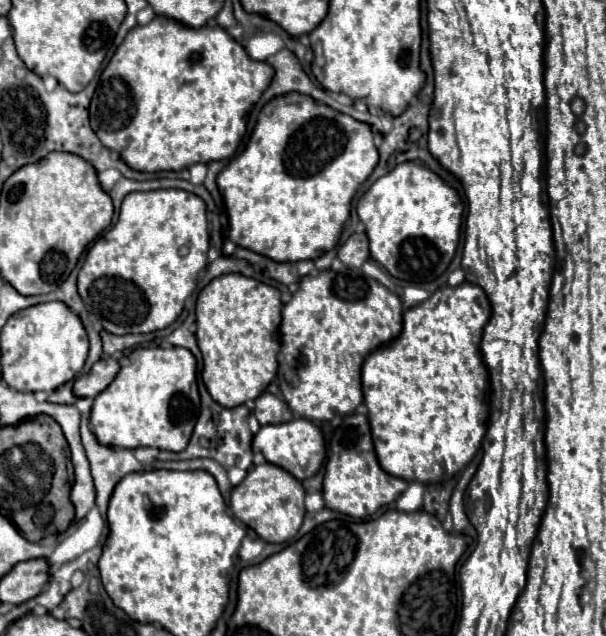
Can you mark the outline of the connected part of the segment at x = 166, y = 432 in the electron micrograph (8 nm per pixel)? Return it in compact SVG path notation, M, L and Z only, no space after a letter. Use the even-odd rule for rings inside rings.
M135 349L129 355L129 365L121 367L113 383L95 397L91 425L103 445L123 449L157 447L165 451L183 451L197 423L199 407L197 359L189 349Z

